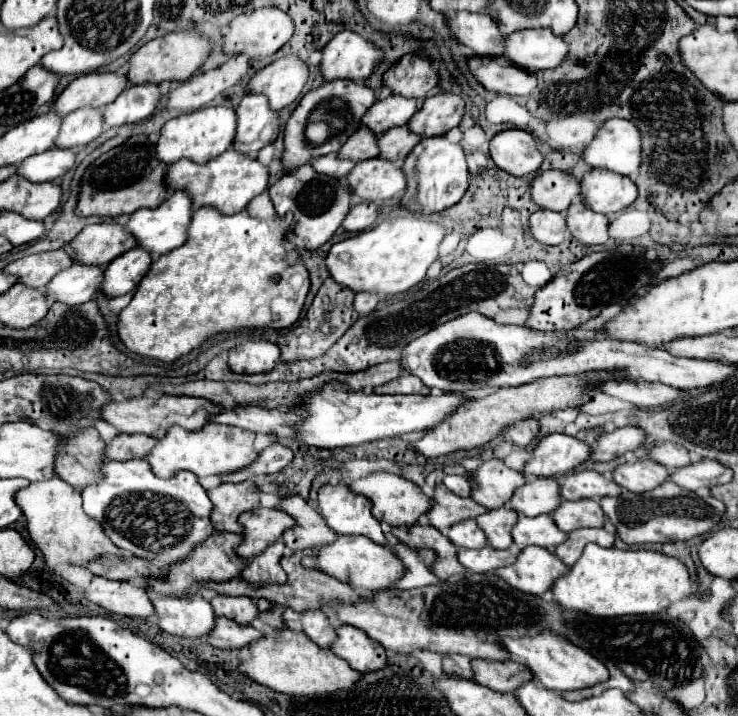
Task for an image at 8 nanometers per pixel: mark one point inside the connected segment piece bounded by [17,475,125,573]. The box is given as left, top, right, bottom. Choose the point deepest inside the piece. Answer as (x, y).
(66, 535)

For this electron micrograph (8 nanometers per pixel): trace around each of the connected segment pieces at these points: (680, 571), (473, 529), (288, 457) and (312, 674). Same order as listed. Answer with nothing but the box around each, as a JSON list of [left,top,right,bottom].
[[551,543,693,617],[447,519,487,549],[221,443,293,483],[239,629,363,697]]

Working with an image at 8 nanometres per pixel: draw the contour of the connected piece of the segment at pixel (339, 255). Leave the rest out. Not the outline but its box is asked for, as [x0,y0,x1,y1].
[327,215,445,295]

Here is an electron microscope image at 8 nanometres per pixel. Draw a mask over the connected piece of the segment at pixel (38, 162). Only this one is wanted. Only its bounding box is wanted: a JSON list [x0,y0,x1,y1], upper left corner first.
[17,147,75,183]

